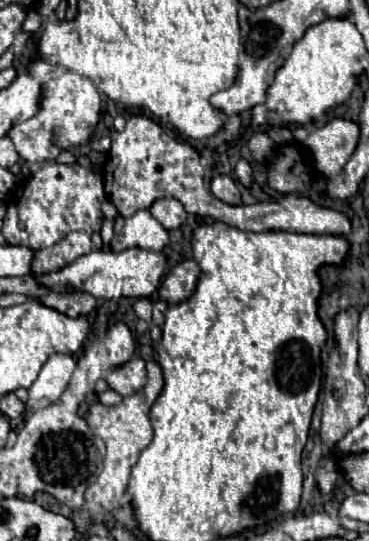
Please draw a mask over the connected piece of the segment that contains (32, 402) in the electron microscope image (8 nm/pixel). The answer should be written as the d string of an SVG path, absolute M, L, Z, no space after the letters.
M66 353L50 355L48 361L42 365L36 381L28 389L30 397L26 405L30 409L36 409L38 405L56 401L66 389L74 367L76 367L76 359L72 355L66 355Z

